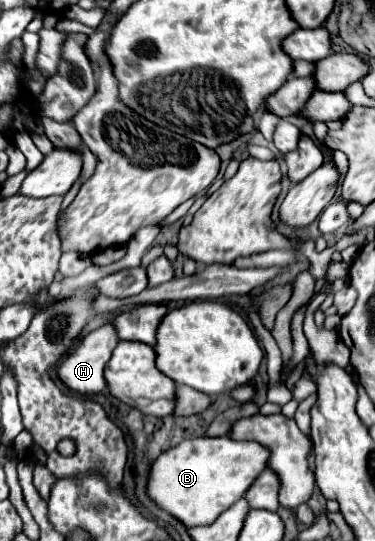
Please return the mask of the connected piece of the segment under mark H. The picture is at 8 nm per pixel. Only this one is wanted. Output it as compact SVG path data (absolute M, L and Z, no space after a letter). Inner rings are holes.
M104 324L92 332L88 332L86 336L82 336L80 344L70 350L70 354L58 362L56 366L56 378L58 382L62 382L68 390L78 392L82 396L92 396L92 394L100 394L106 390L106 382L104 382L104 366L112 356L114 346L118 344L118 338L114 334L114 328L110 324Z

